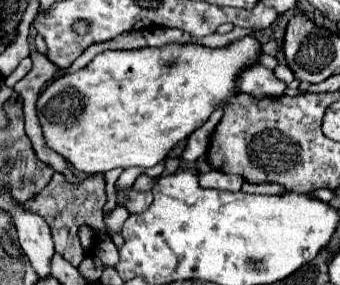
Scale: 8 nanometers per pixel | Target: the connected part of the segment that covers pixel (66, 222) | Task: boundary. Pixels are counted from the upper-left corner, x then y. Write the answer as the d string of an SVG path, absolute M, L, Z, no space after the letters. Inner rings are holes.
M56 173L52 177L52 181L46 185L46 189L42 189L34 199L26 201L26 207L30 211L42 211L42 217L48 221L48 225L52 229L56 251L74 267L78 267L84 257L84 251L78 241L78 227L82 223L86 223L86 225L92 225L94 231L98 231L98 233L104 231L104 227L106 227L102 221L102 217L104 217L102 207L106 203L105 187L104 175L90 175L90 177L82 179L80 183L68 183L62 173ZM80 207L86 207L86 209L80 209Z

